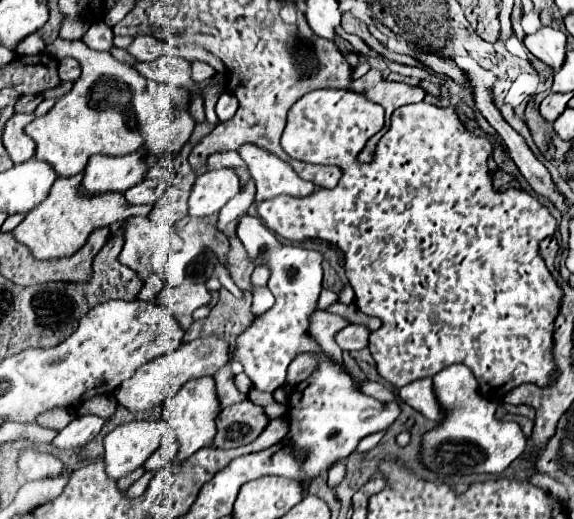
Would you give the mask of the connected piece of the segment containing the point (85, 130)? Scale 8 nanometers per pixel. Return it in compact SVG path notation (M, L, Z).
M157 30L163 31L163 57L159 57L157 65L157 76L155 76L155 84L147 84L147 80L137 72L133 70L131 66L115 60L113 56L109 56L107 52L97 52L97 50L91 50L87 48L81 40L63 40L63 38L57 38L55 42L47 44L47 52L54 58L60 60L64 57L75 58L79 60L81 68L83 68L83 74L81 78L75 82L75 86L65 94L61 96L55 106L41 118L35 118L27 128L25 132L35 140L37 144L37 150L35 150L35 156L39 160L45 160L53 166L53 170L57 172L57 176L75 176L79 172L85 170L87 166L87 160L93 156L93 154L105 154L105 156L123 156L123 154L131 154L135 150L139 150L139 144L143 144L143 126L153 122L161 112L169 110L169 108L177 108L177 95L179 95L179 87L183 87L190 92L198 94L201 90L199 84L191 79L191 71L195 62L202 61L186 61L180 54L176 54L178 48L176 47L174 38L174 32L171 30Z

